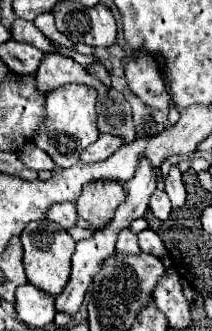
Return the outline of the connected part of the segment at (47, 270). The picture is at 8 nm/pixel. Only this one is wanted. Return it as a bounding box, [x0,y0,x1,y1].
[21,220,75,296]

